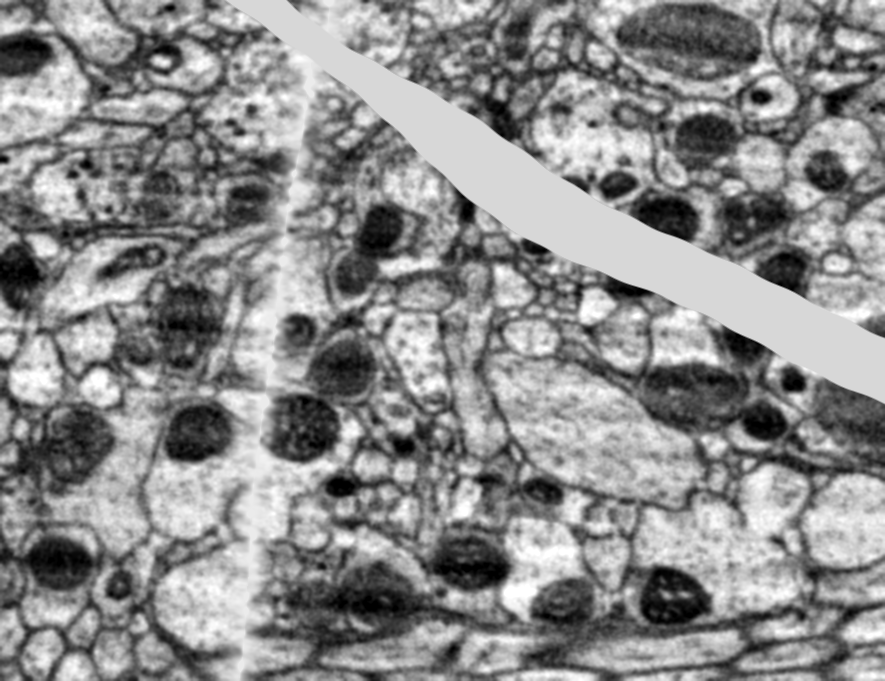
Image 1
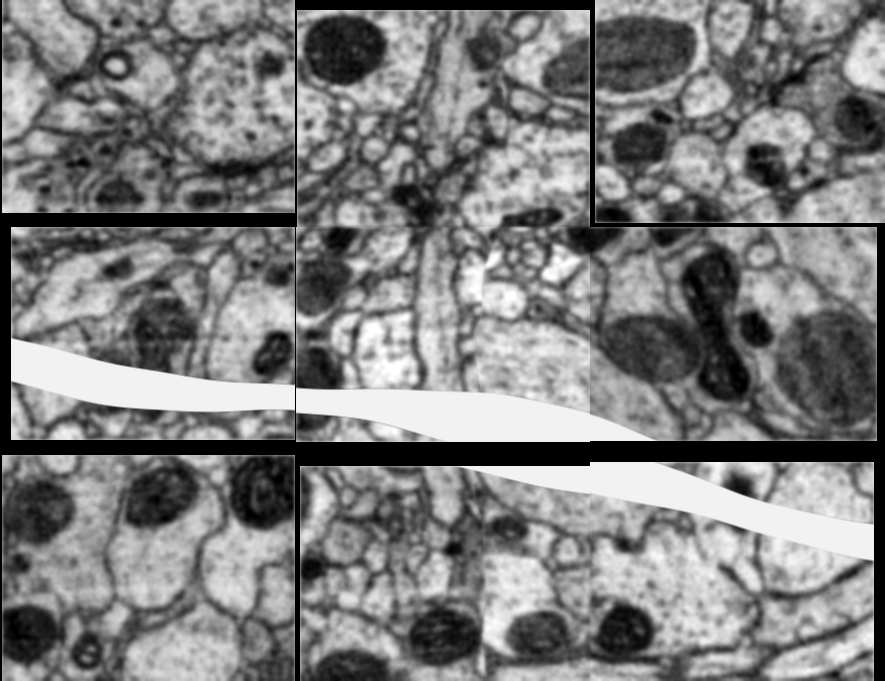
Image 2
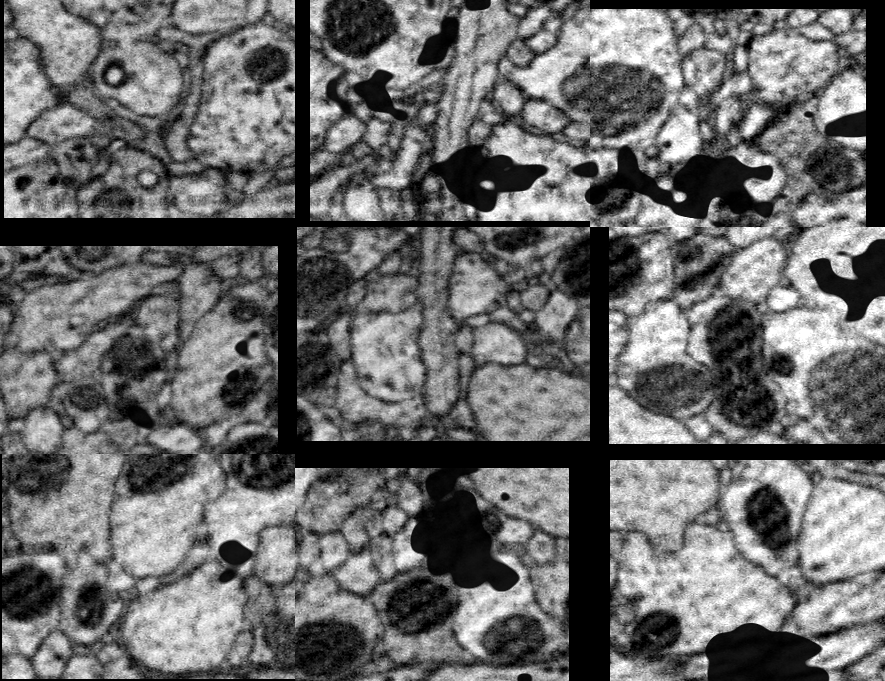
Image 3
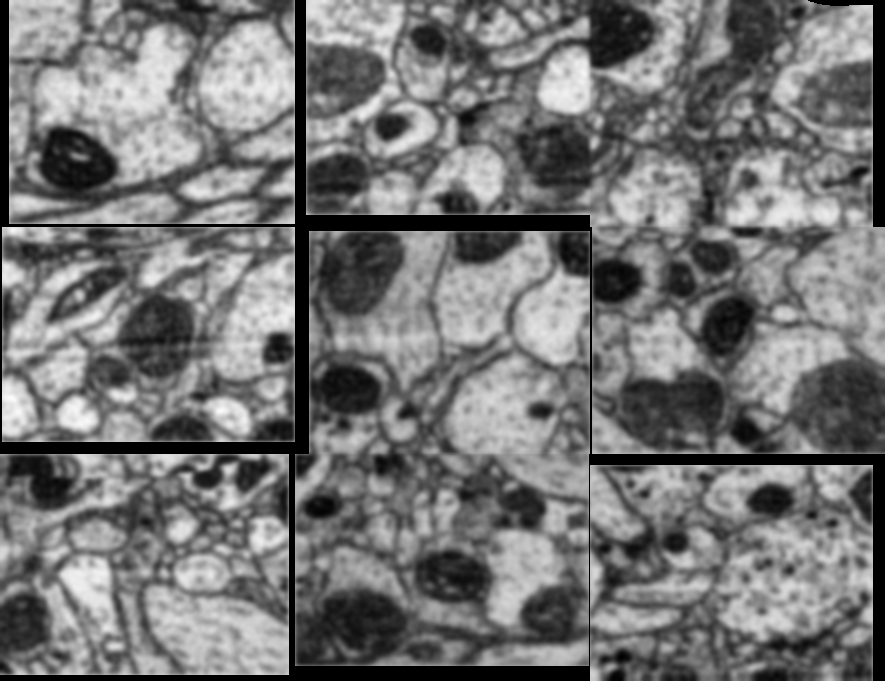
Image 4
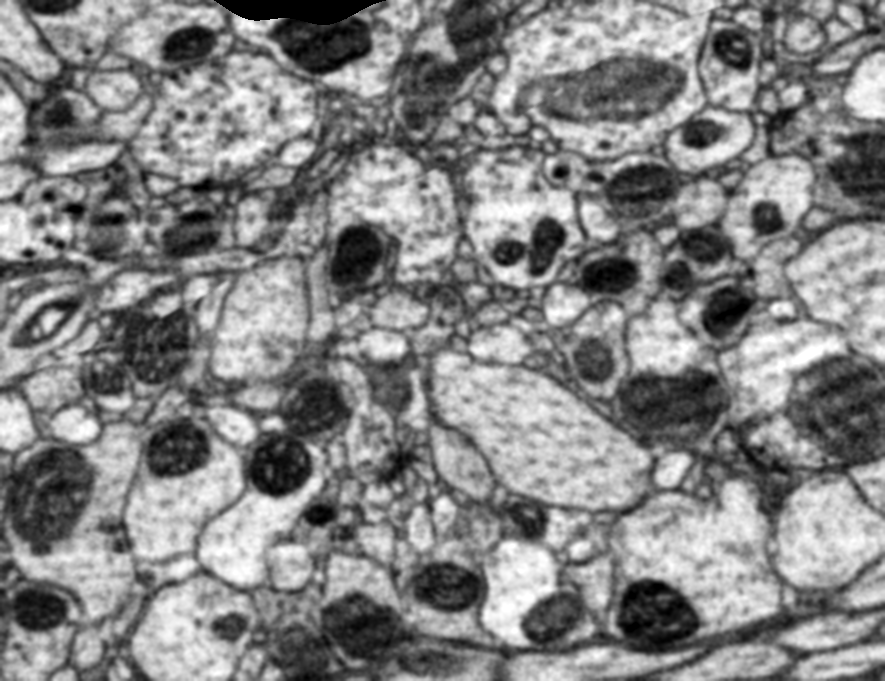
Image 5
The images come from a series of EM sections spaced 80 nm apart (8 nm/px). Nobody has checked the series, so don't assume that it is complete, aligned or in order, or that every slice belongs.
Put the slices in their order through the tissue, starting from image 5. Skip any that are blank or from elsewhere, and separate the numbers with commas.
5, 4, 1, 2, 3

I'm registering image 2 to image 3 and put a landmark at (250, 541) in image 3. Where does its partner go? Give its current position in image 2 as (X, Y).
(247, 578)

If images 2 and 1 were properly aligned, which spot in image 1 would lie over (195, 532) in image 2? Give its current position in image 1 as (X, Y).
(231, 474)

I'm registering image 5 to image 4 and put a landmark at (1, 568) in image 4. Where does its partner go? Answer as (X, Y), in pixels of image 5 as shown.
(300, 343)

